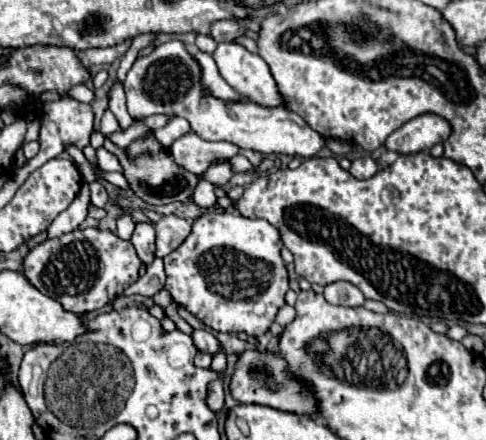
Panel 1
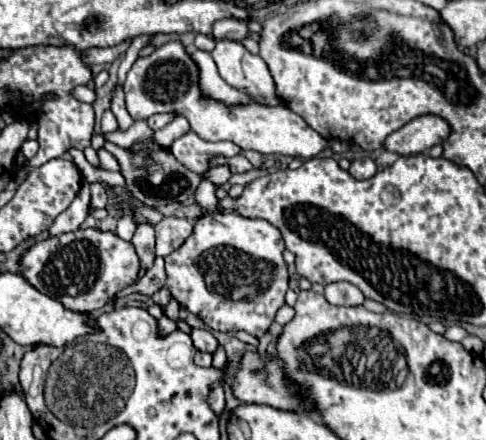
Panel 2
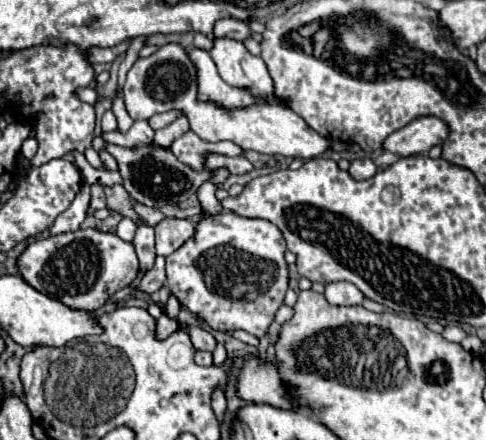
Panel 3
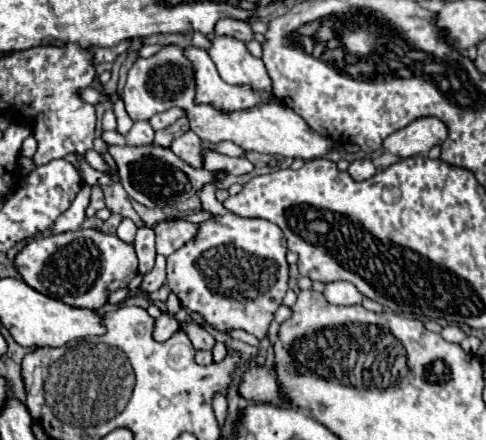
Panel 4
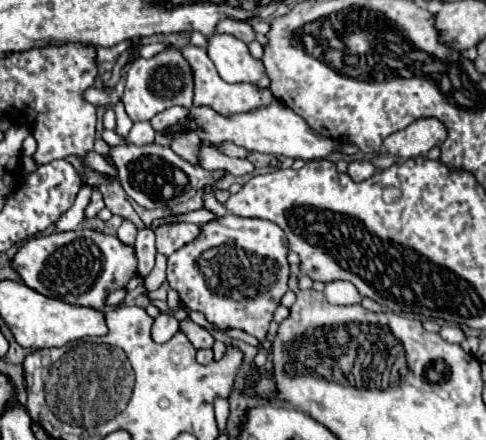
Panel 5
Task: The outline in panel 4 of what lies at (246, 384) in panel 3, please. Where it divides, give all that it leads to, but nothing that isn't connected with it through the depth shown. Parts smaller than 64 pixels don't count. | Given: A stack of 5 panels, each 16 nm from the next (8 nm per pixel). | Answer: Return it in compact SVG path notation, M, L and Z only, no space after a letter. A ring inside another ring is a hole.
M256 362L250 364L248 372L244 374L244 382L240 388L240 394L244 398L254 398L262 402L272 402L272 404L284 404L280 398L280 390L276 384L276 374L274 368L264 368L256 366Z

